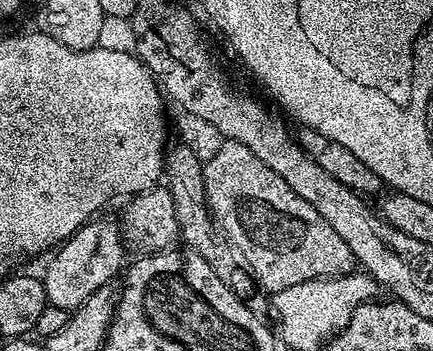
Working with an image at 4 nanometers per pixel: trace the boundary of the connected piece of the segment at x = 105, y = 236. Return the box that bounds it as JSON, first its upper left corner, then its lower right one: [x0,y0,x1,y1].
[41,217,125,312]

